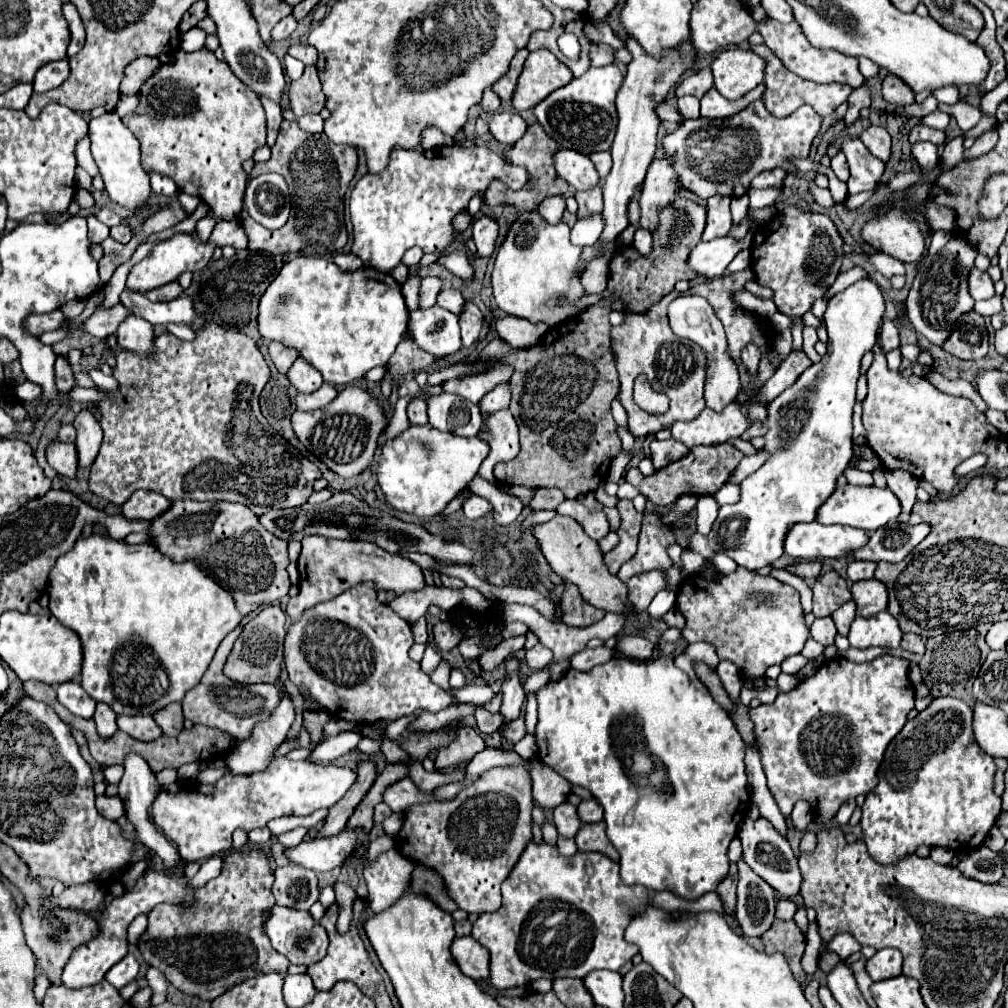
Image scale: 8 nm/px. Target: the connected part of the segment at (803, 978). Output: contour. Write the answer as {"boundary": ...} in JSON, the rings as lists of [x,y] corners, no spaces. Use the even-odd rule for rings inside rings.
{"boundary":[[[775,920],[773,926],[761,936],[765,952],[783,952],[795,978],[805,984],[807,982],[807,974],[801,968],[801,958],[805,952],[805,936],[801,934],[801,930],[797,928],[795,920]]]}

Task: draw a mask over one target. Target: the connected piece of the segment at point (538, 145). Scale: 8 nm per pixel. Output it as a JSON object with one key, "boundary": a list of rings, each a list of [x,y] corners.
{"boundary":[[[531,124],[527,128],[523,138],[519,142],[515,142],[515,146],[507,152],[507,162],[509,164],[517,164],[521,168],[525,168],[529,172],[529,184],[527,188],[519,190],[519,192],[503,192],[503,184],[501,182],[493,182],[485,194],[485,204],[487,206],[497,206],[499,202],[507,202],[507,204],[515,204],[521,210],[535,210],[537,204],[545,198],[545,196],[555,196],[555,194],[565,194],[569,190],[569,184],[557,176],[555,168],[553,168],[553,152],[557,150],[557,142],[553,138],[549,138],[545,134],[545,130],[541,128],[541,124]]]}

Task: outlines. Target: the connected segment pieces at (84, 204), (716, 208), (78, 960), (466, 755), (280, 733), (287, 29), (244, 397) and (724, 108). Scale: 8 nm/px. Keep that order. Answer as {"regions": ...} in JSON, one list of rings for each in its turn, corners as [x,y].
{"regions":[[[[77,188],[77,192],[75,192],[75,202],[77,202],[81,208],[93,208],[93,206],[95,206],[93,194],[91,194],[89,190],[85,190],[85,188]]],[[[713,196],[707,202],[707,226],[703,232],[703,240],[715,240],[727,236],[731,230],[731,214],[729,214],[729,196]]],[[[211,856],[203,862],[201,870],[189,880],[183,876],[183,868],[181,868],[181,876],[177,878],[167,878],[163,872],[145,872],[137,884],[133,888],[129,888],[121,898],[115,898],[111,900],[103,910],[101,910],[101,918],[99,918],[99,926],[101,926],[101,932],[95,940],[91,940],[89,944],[83,944],[79,946],[73,956],[69,958],[63,974],[61,974],[61,984],[67,986],[67,988],[85,988],[85,986],[93,986],[97,982],[101,982],[105,978],[105,974],[109,972],[111,966],[115,966],[125,954],[127,954],[127,926],[131,924],[131,920],[137,916],[137,914],[143,914],[143,912],[149,912],[155,904],[161,904],[161,902],[191,902],[191,894],[189,894],[189,888],[199,888],[199,886],[205,886],[211,878],[215,878],[217,874],[221,874],[221,868],[223,868],[223,856]]],[[[459,726],[457,728],[457,738],[449,746],[439,748],[435,766],[437,766],[437,770],[457,768],[461,764],[467,764],[483,748],[485,748],[485,740],[481,738],[479,732],[475,732],[473,728]]],[[[285,694],[277,710],[273,712],[273,718],[267,722],[259,722],[251,738],[229,754],[227,764],[231,766],[231,772],[253,774],[253,772],[265,770],[271,762],[275,748],[285,740],[293,718],[295,718],[293,704],[291,704],[291,698]]],[[[287,16],[287,18],[283,18],[283,20],[273,28],[271,38],[273,38],[273,40],[285,40],[285,38],[289,38],[289,36],[293,34],[295,28],[297,28],[297,20],[295,20],[293,16]]],[[[207,324],[205,328],[197,330],[197,338],[193,342],[185,342],[175,338],[173,334],[163,334],[159,338],[155,338],[155,356],[153,358],[139,358],[133,356],[131,352],[121,350],[117,354],[117,368],[113,372],[113,376],[121,382],[119,390],[111,394],[109,400],[105,400],[101,404],[101,410],[105,410],[105,416],[101,418],[101,428],[103,428],[103,442],[101,442],[101,450],[93,462],[93,470],[89,472],[89,490],[113,504],[123,504],[135,490],[143,488],[143,490],[151,490],[157,494],[163,494],[169,500],[175,498],[189,498],[189,500],[229,500],[229,502],[239,502],[249,506],[257,516],[269,512],[269,510],[277,510],[277,508],[297,508],[301,504],[307,502],[307,498],[313,492],[313,484],[317,478],[321,478],[319,468],[309,462],[305,456],[301,456],[287,440],[283,440],[281,436],[277,436],[277,432],[269,426],[269,422],[263,418],[261,410],[259,410],[259,394],[263,390],[263,386],[269,382],[271,372],[269,366],[265,362],[265,358],[261,356],[257,344],[253,338],[237,332],[237,330],[225,330],[217,324]]],[[[761,83],[755,90],[751,90],[747,96],[743,96],[739,102],[727,102],[715,88],[711,88],[701,98],[701,116],[705,118],[727,118],[737,114],[741,108],[745,108],[755,98],[761,98],[761,92],[765,92],[765,84]]]]}

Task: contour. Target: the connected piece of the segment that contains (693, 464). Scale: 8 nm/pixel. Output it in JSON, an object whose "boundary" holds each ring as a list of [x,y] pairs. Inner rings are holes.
{"boundary":[[[729,442],[717,444],[717,446],[695,446],[689,450],[687,456],[683,456],[681,460],[657,470],[651,476],[643,476],[639,468],[629,468],[625,472],[625,480],[629,484],[633,484],[643,496],[647,496],[655,506],[669,506],[683,494],[701,496],[701,494],[717,492],[727,482],[729,474],[735,470],[735,466],[741,462],[743,456],[745,454]]]}

